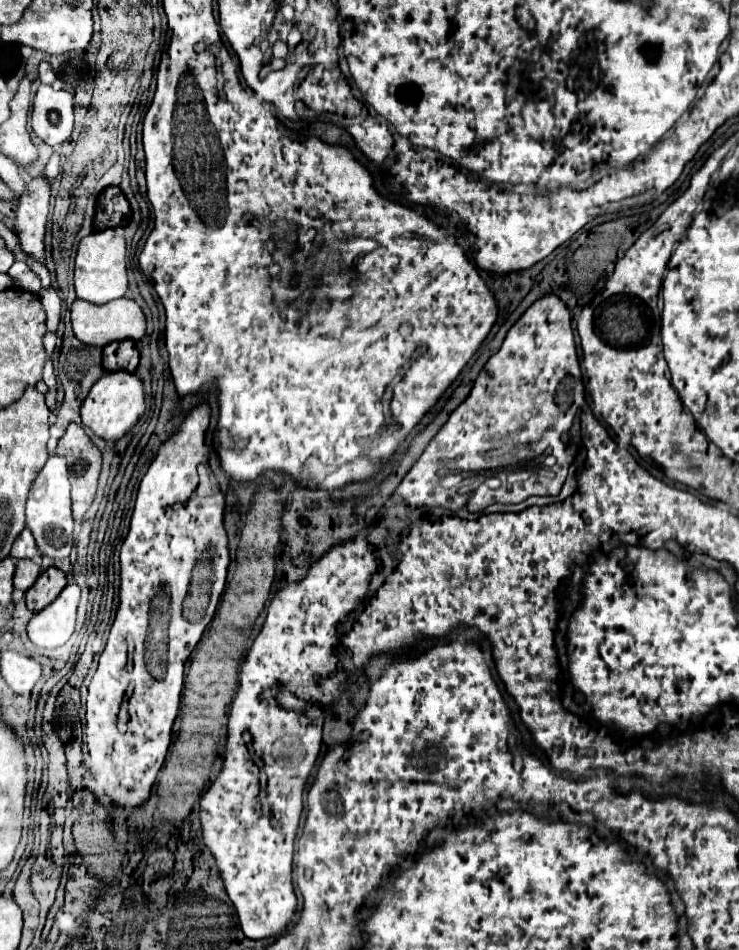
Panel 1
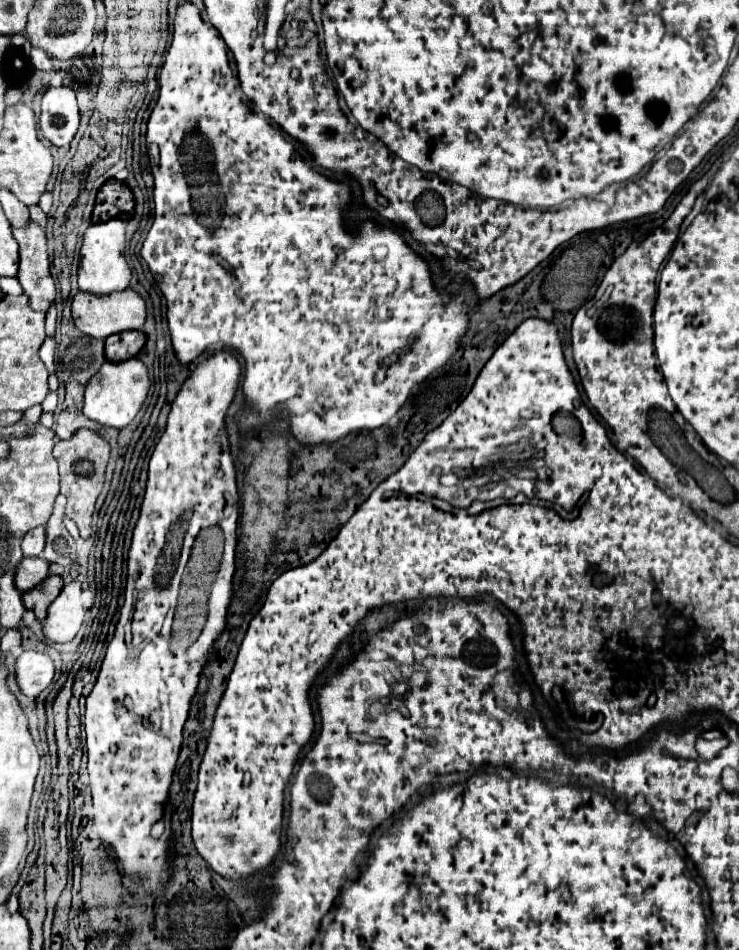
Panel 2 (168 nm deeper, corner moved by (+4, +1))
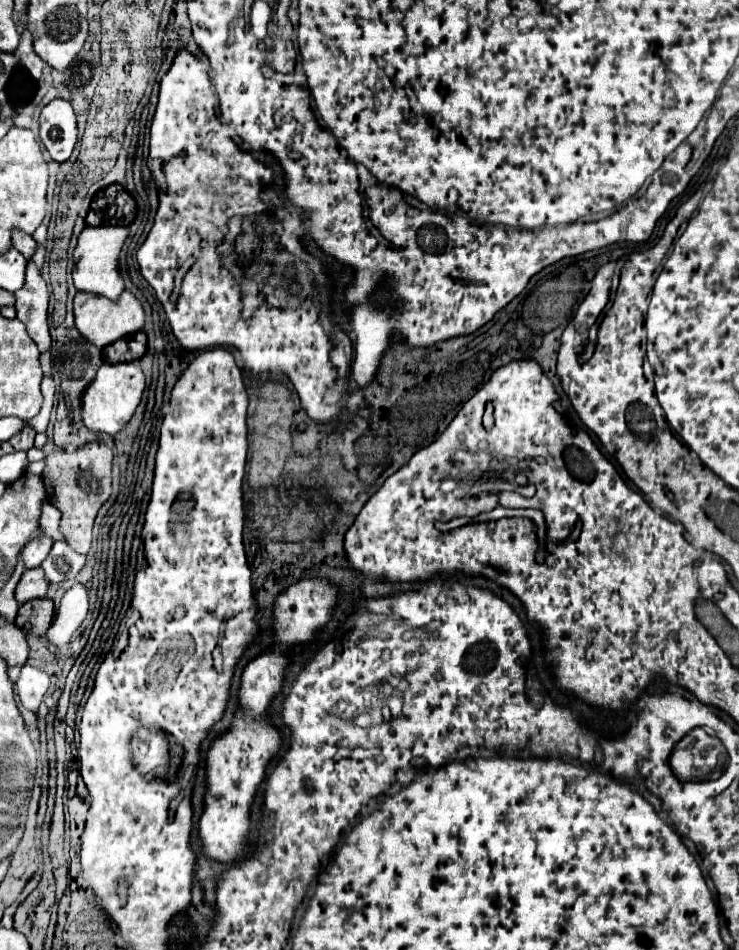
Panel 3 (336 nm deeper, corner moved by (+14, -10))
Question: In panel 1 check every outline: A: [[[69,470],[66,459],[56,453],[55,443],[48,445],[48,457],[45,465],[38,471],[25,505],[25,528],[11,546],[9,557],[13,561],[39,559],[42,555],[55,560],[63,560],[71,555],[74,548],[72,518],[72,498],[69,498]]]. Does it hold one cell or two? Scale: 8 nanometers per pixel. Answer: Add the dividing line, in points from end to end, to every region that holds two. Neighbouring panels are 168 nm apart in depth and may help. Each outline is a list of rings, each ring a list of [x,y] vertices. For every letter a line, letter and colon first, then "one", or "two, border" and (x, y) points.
A: two, border (26, 527), (32, 534), (36, 549), (41, 555)

